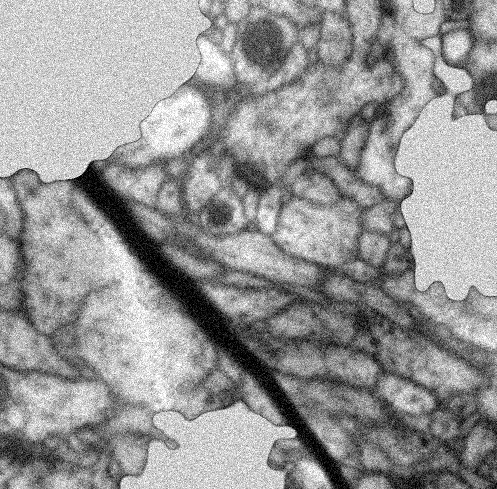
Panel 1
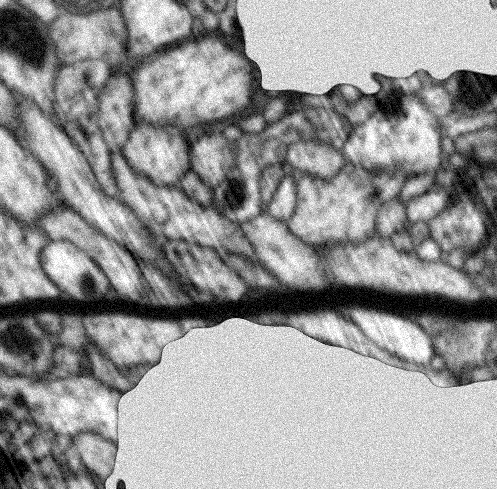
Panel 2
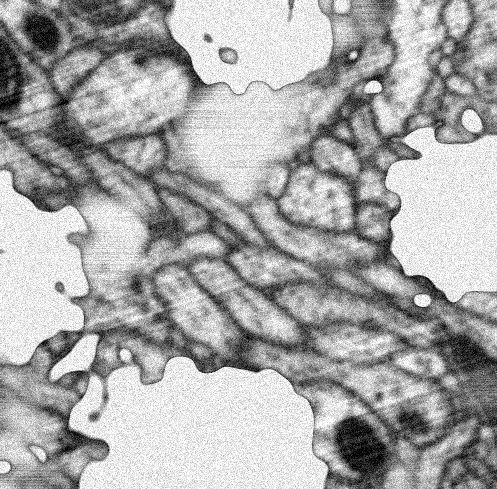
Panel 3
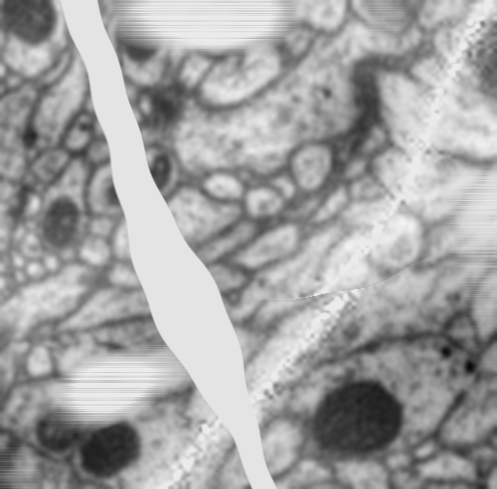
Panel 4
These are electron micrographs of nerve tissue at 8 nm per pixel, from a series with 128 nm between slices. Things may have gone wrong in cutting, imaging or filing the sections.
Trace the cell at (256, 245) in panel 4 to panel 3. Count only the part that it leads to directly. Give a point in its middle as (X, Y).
(187, 248)

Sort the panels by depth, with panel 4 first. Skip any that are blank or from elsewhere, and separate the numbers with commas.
4, 3, 1, 2

